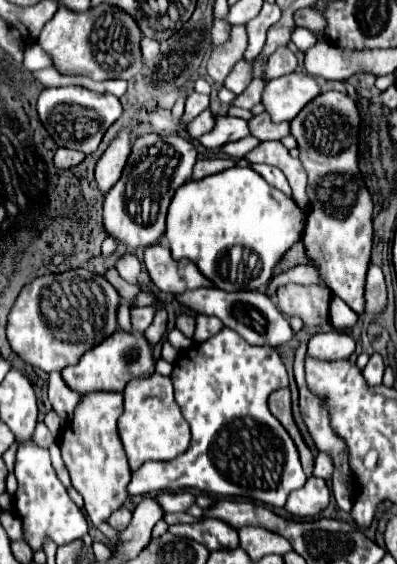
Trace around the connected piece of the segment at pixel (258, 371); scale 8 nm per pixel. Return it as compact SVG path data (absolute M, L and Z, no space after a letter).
M224 328L220 334L208 338L202 344L194 344L182 352L172 372L176 402L180 404L184 418L192 430L190 448L180 458L168 462L146 462L132 474L128 494L152 494L162 490L198 488L202 492L214 492L222 496L242 496L258 500L270 506L284 506L292 490L304 486L306 474L302 472L298 450L286 432L286 428L268 410L268 396L274 390L288 386L288 372L272 346L250 346L240 334Z

